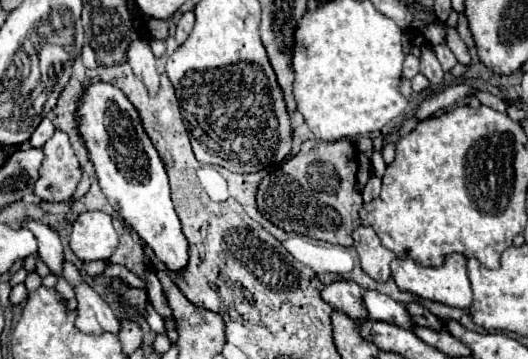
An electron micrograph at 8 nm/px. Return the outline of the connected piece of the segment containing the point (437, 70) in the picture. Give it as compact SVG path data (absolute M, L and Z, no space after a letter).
M422 48L422 56L420 56L420 72L430 80L430 84L440 84L444 78L444 70L438 62L438 58L434 56L432 50Z

